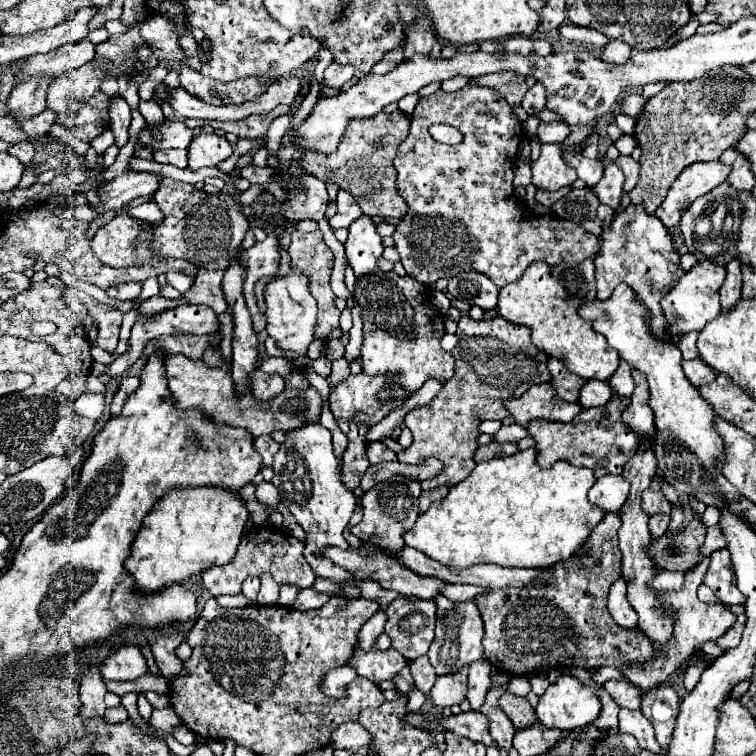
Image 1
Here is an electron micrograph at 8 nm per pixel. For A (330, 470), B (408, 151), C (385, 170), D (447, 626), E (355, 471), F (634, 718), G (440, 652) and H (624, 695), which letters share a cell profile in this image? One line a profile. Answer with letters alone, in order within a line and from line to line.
A
B
C
D G
E
F
H

